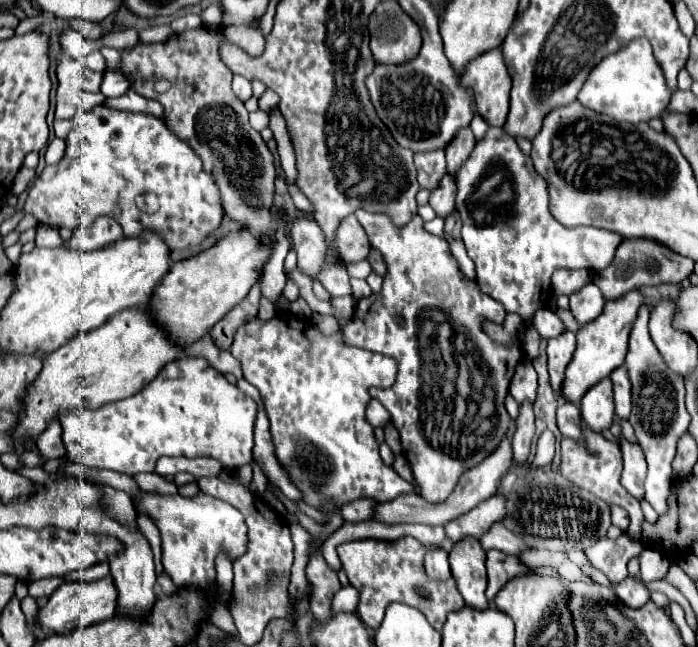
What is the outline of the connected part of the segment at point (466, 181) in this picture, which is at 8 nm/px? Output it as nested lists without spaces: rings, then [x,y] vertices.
[[[490,127],[482,141],[476,143],[468,163],[456,175],[456,211],[462,217],[462,239],[470,259],[476,265],[478,287],[500,301],[508,313],[518,313],[526,323],[530,323],[536,309],[548,305],[550,277],[556,269],[588,269],[598,273],[606,269],[620,245],[622,237],[616,231],[600,227],[564,227],[550,213],[550,193],[548,184],[534,171],[532,159],[520,151],[512,135],[502,127]]]

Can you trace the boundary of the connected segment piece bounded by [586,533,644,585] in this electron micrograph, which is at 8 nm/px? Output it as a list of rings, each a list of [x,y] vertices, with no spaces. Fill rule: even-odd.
[[[624,533],[618,539],[600,539],[592,547],[586,549],[590,563],[602,571],[614,585],[628,577],[628,561],[636,557],[644,547],[640,543],[632,543]]]

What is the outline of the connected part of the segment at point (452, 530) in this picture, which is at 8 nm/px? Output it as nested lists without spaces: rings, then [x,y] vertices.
[[[496,493],[494,497],[476,505],[466,515],[460,515],[460,517],[448,521],[444,525],[444,531],[452,543],[462,537],[468,537],[468,535],[480,537],[492,523],[500,521],[502,517],[504,517],[504,497]]]

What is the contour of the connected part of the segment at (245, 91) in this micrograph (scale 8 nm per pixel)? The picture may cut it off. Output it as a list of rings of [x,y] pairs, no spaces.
[[[234,75],[234,81],[232,81],[232,89],[234,93],[238,95],[240,101],[246,101],[252,97],[252,87],[250,87],[250,81],[244,79],[242,75]]]

